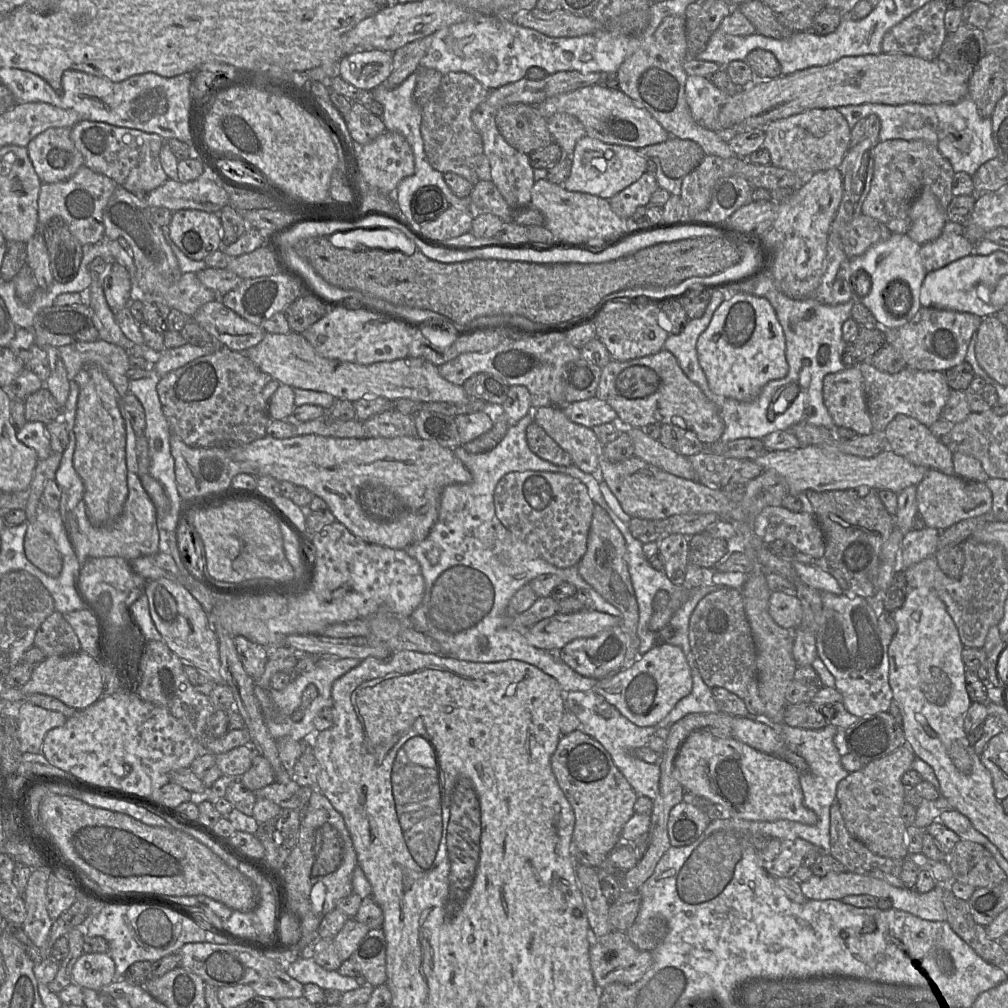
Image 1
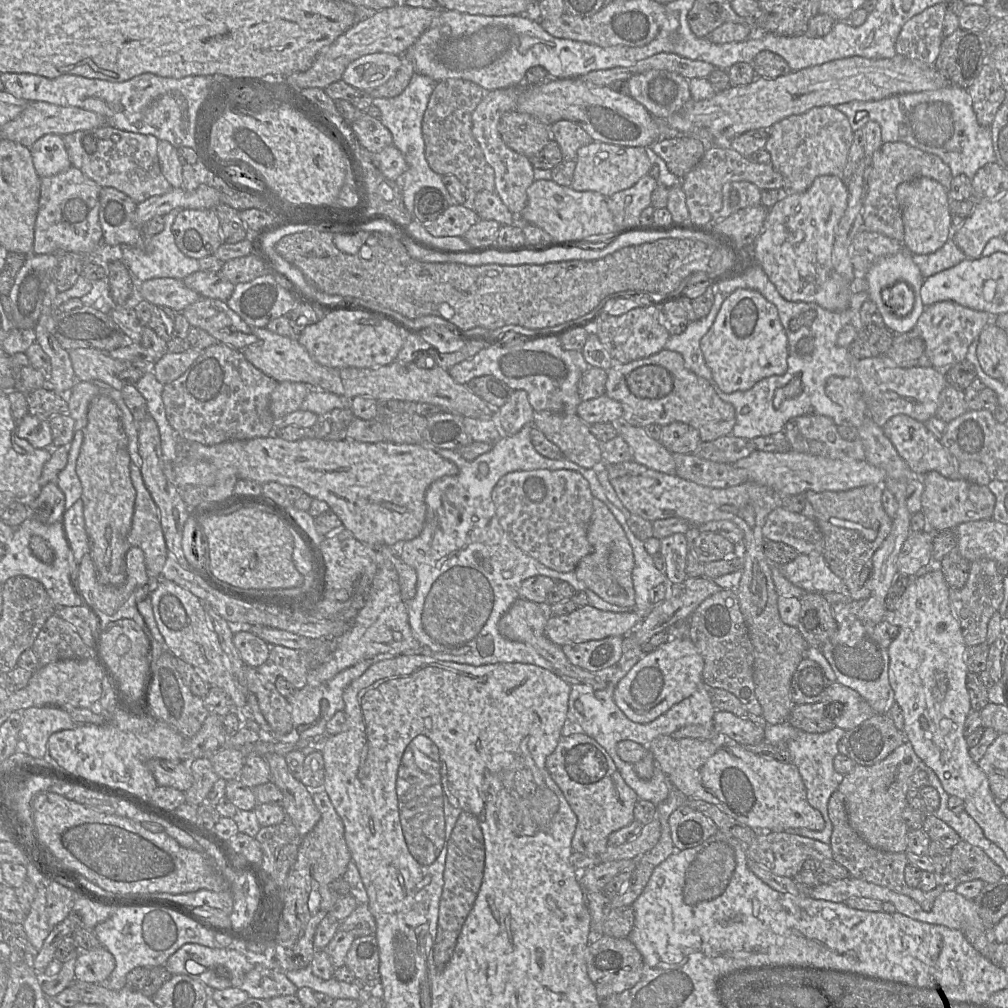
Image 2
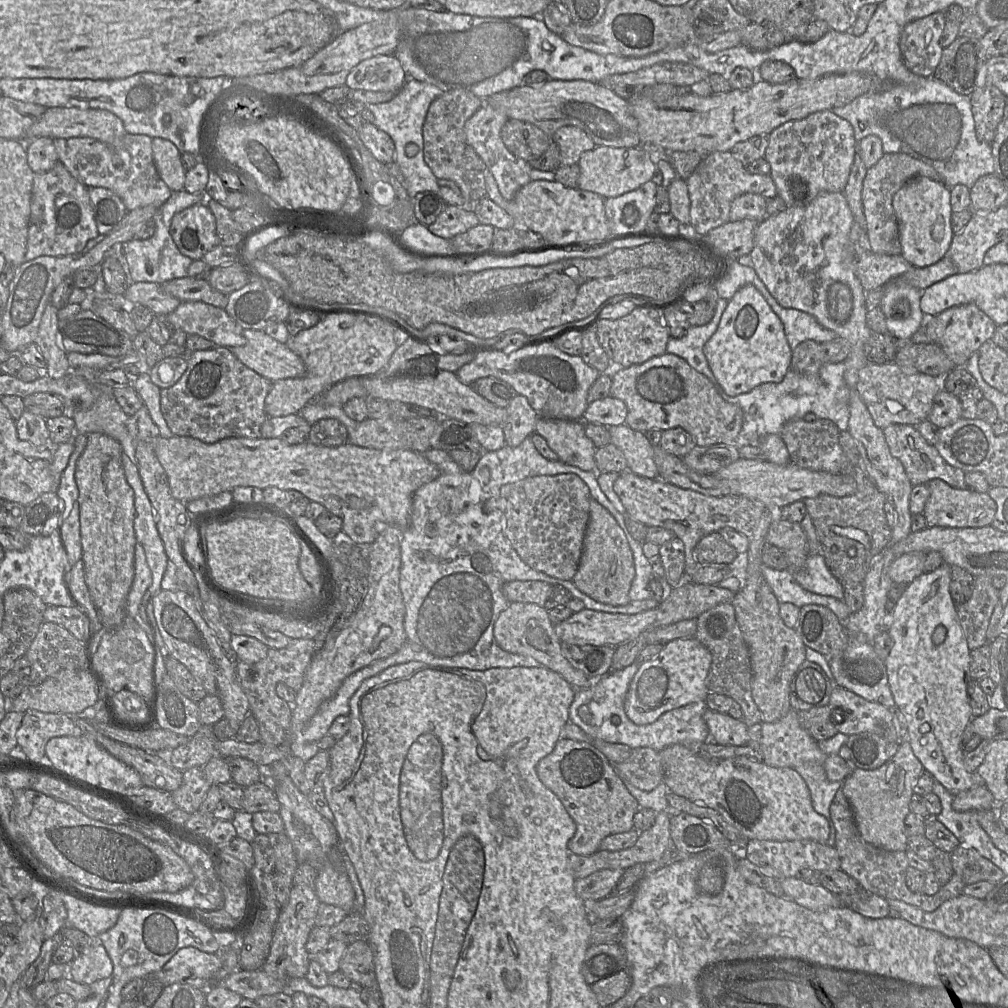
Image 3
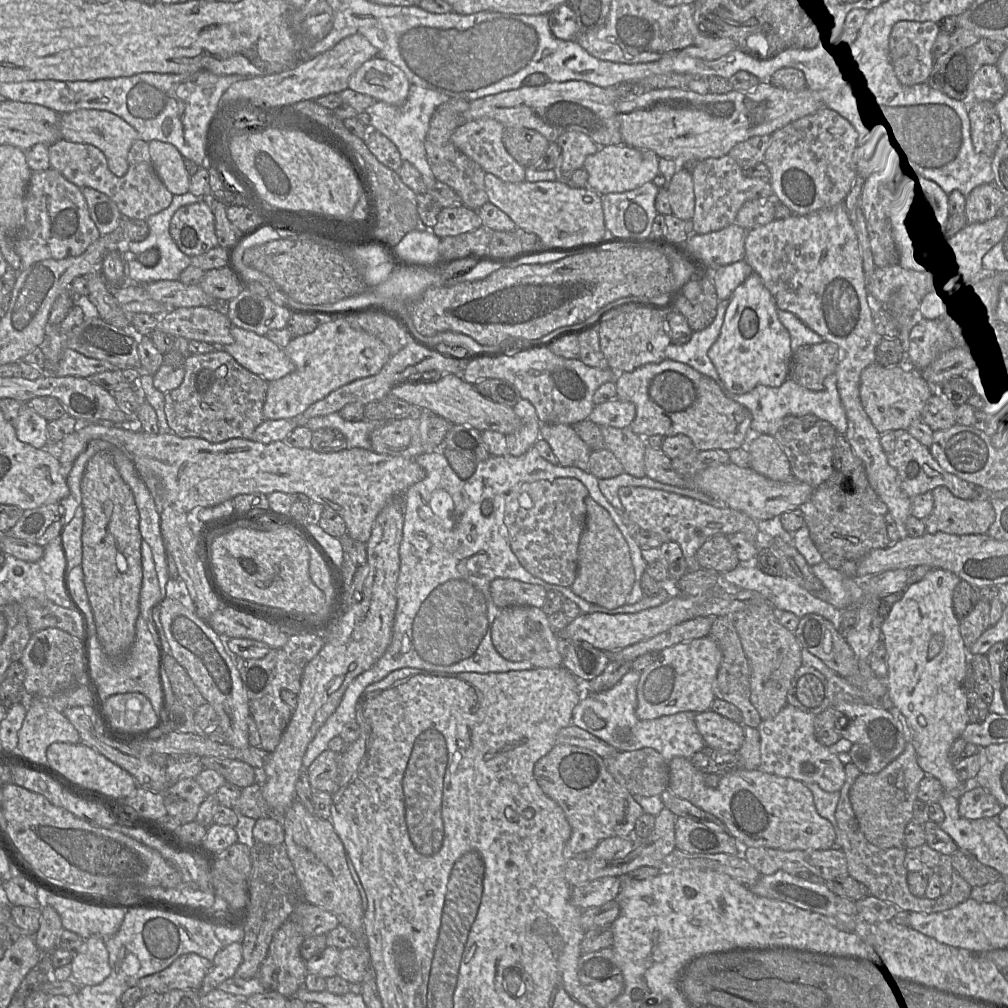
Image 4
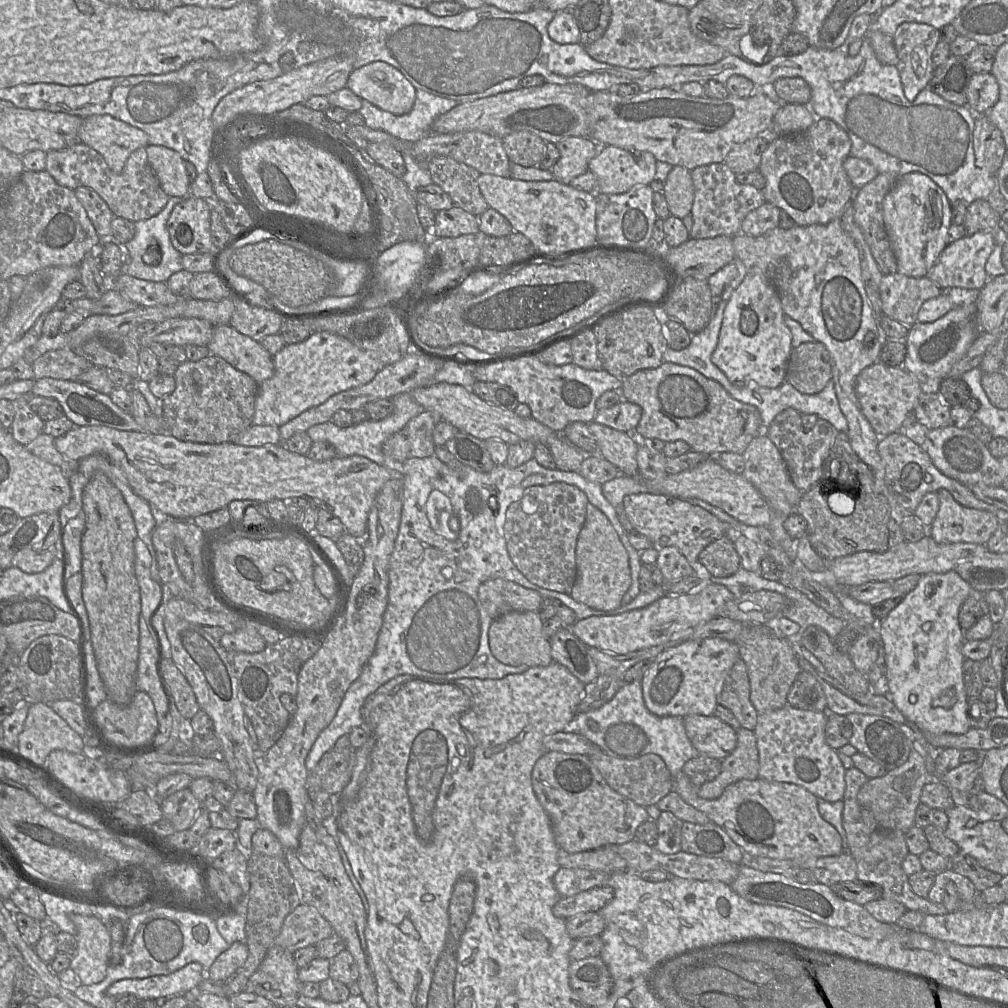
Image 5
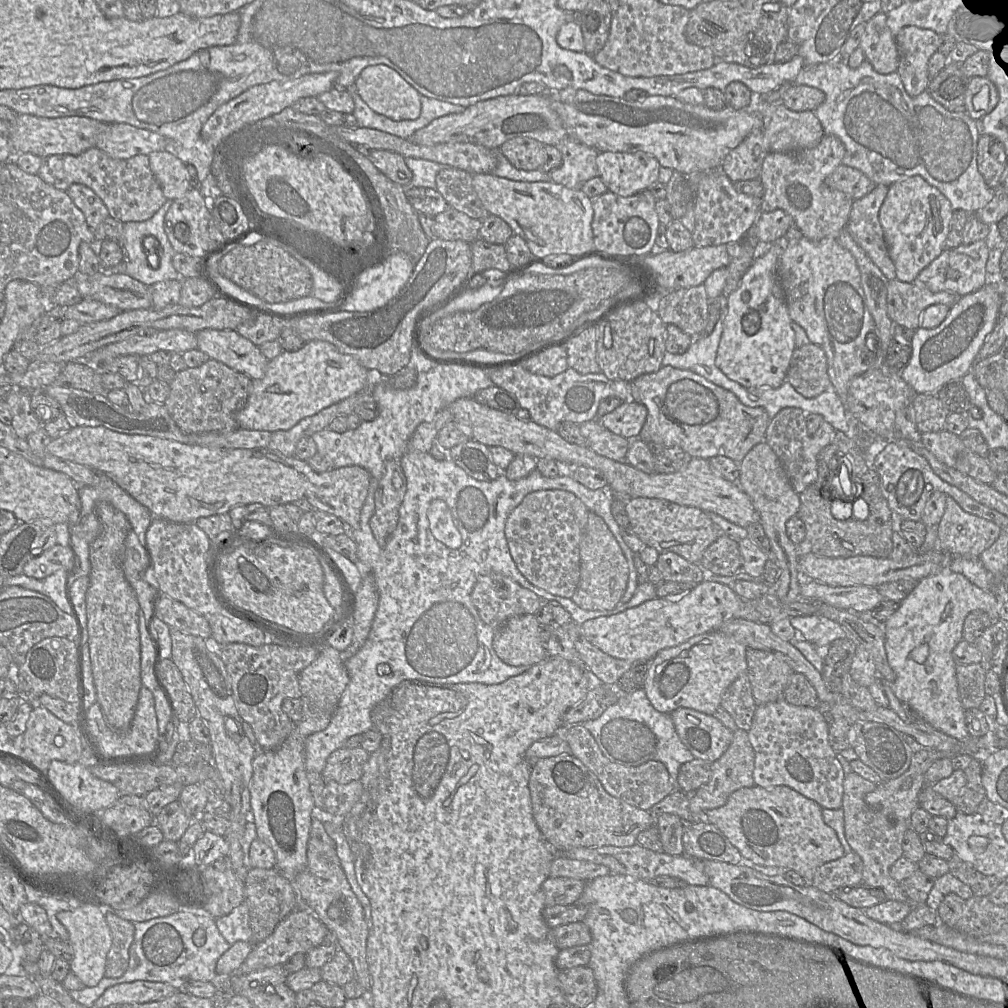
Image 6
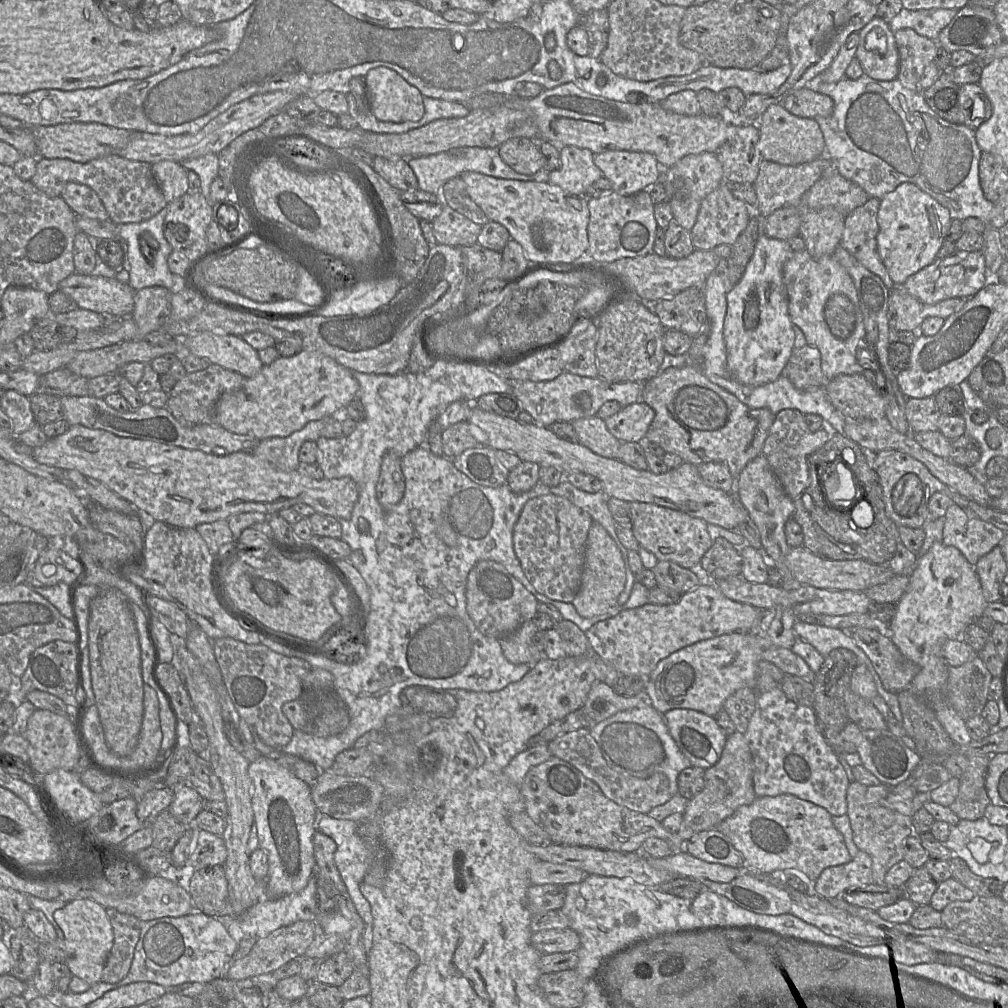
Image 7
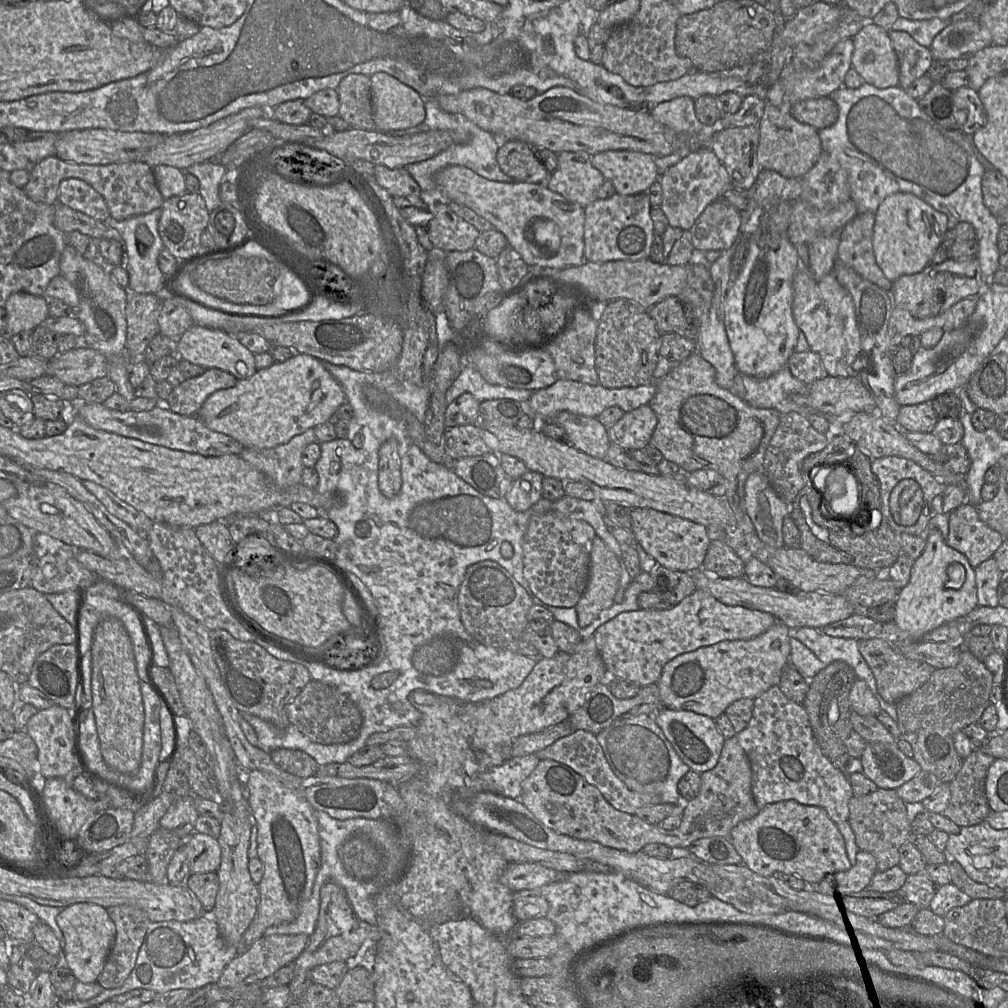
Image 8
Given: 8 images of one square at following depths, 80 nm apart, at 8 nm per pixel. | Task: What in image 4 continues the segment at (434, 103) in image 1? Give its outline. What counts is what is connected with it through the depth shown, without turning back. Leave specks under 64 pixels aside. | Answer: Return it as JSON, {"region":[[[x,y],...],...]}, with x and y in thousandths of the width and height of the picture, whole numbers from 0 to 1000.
{"region":[[[446,97],[435,105],[430,112],[422,138],[422,148],[427,167],[433,177],[446,185],[458,197],[459,203],[470,209],[485,199],[480,176],[480,168],[467,157],[455,150],[447,140],[450,130],[459,122],[459,112],[464,109],[466,100],[459,97]]]}

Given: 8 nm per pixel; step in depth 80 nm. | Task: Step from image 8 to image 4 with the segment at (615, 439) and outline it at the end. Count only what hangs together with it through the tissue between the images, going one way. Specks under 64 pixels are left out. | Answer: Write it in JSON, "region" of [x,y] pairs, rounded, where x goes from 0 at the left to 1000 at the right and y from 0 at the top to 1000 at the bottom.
{"region":[[[609,396],[589,403],[583,417],[594,423],[623,425],[631,412],[630,402],[626,399]]]}

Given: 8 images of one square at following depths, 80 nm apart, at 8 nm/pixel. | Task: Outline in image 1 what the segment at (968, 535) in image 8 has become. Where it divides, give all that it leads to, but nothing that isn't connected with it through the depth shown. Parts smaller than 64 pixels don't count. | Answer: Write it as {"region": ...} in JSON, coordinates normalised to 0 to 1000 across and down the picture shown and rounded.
{"region":[[[921,466],[916,476],[910,481],[909,498],[911,511],[915,513],[919,523],[937,527],[954,516],[981,510],[985,493],[976,478],[960,477],[949,471],[938,471],[930,466]]]}

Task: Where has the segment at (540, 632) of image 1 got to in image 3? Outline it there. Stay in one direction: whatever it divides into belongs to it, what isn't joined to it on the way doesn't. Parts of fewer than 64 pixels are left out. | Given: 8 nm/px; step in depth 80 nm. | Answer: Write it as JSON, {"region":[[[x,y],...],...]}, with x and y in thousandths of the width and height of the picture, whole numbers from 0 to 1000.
{"region":[[[579,603],[568,608],[562,615],[550,620],[550,626],[557,637],[590,641],[613,640],[632,632],[646,621],[652,612],[652,603],[640,605],[630,609],[604,608]]]}

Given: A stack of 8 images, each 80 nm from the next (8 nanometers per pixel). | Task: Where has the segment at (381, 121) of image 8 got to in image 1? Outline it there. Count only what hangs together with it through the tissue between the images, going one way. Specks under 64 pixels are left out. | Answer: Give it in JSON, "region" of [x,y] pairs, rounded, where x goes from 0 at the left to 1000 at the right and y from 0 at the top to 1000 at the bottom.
{"region":[[[368,50],[342,55],[336,63],[337,76],[354,87],[370,90],[387,75],[389,54],[379,50]]]}

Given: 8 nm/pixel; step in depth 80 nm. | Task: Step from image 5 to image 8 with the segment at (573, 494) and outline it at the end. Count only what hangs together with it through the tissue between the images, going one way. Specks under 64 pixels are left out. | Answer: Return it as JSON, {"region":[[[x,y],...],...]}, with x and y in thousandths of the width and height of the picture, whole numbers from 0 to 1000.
{"region":[[[550,508],[527,512],[518,544],[519,571],[529,589],[546,601],[570,602],[583,578],[585,548],[590,532],[589,524],[578,516]]]}

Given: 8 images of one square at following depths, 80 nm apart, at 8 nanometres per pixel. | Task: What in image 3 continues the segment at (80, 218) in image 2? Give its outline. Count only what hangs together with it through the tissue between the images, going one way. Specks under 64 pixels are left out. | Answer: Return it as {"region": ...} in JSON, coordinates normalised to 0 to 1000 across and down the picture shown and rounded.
{"region":[[[60,161],[47,171],[34,172],[25,259],[39,254],[79,251],[87,239],[97,233],[86,185],[74,178]]]}

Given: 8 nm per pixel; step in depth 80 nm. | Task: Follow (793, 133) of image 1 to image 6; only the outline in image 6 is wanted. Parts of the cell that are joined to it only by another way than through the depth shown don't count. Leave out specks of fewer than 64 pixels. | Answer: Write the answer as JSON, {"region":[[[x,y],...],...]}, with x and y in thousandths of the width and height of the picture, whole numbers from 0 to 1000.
{"region":[[[817,133],[807,147],[789,151],[764,150],[757,160],[754,174],[758,185],[754,209],[780,209],[787,215],[797,234],[804,238],[830,236],[840,224],[847,198],[839,191],[820,185],[818,178],[835,163],[838,150],[836,141],[824,133]]]}

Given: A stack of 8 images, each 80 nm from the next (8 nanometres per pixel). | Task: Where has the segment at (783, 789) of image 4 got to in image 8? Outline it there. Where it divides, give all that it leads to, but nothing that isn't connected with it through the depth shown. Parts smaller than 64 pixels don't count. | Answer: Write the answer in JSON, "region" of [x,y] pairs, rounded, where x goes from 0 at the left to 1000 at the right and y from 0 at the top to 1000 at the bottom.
{"region":[[[778,794],[760,799],[746,812],[732,816],[723,833],[736,851],[736,857],[755,869],[770,865],[790,868],[803,877],[845,860],[838,833],[830,817],[813,800]]]}

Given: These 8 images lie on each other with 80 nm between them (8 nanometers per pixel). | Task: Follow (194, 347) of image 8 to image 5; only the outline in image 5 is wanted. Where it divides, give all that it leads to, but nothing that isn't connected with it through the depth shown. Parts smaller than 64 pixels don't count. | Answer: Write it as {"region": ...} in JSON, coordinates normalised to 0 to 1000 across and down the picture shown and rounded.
{"region":[[[228,322],[212,323],[205,345],[208,352],[222,356],[256,381],[272,371],[271,353],[258,339],[239,331]]]}

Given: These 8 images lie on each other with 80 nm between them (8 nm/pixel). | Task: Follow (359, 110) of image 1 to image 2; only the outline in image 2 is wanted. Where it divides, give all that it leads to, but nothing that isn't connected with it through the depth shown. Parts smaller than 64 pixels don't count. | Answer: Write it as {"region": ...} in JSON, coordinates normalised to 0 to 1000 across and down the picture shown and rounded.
{"region":[[[358,110],[358,114],[348,122],[348,127],[356,142],[368,152],[374,152],[390,144],[387,130],[378,122],[377,118]]]}

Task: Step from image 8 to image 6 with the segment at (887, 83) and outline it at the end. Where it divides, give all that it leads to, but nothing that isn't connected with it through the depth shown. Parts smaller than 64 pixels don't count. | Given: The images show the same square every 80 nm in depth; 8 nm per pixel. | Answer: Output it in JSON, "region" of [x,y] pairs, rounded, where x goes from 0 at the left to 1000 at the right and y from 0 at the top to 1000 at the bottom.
{"region":[[[871,12],[859,23],[853,42],[859,60],[872,73],[883,73],[891,68],[892,54],[888,41],[879,23],[880,16]]]}

